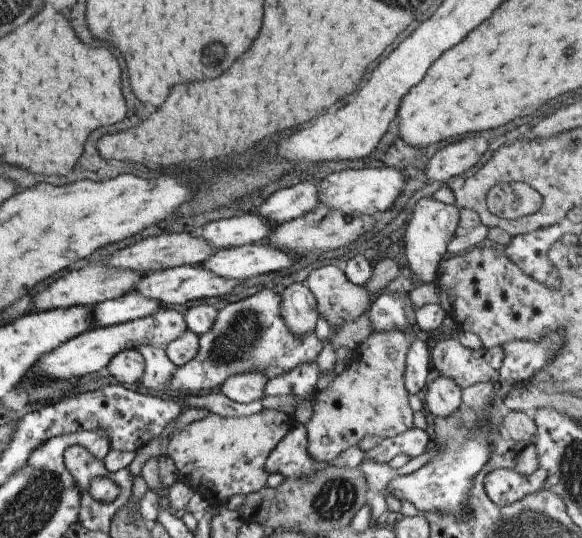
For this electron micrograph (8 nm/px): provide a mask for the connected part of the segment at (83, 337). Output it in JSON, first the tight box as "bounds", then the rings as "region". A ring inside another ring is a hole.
{"bounds":[16,308,187,395],"region":[[[162,308],[153,316],[114,324],[106,327],[92,327],[87,332],[77,335],[54,351],[45,353],[27,372],[23,381],[17,385],[16,392],[22,395],[24,391],[32,391],[38,382],[48,380],[70,380],[72,378],[87,379],[104,373],[110,360],[121,351],[132,350],[137,346],[158,346],[166,349],[170,342],[181,336],[187,330],[185,317],[174,309]]]}

